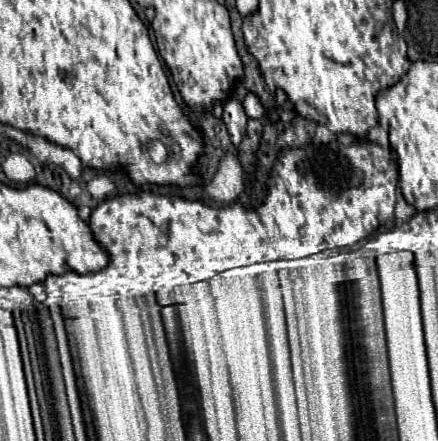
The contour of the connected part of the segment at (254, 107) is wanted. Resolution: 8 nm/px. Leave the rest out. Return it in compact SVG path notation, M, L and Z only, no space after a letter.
M248 95L246 97L244 107L246 107L246 115L248 117L264 117L264 113L266 113L264 107L262 107L262 103L260 103L260 99L254 97L254 95Z

